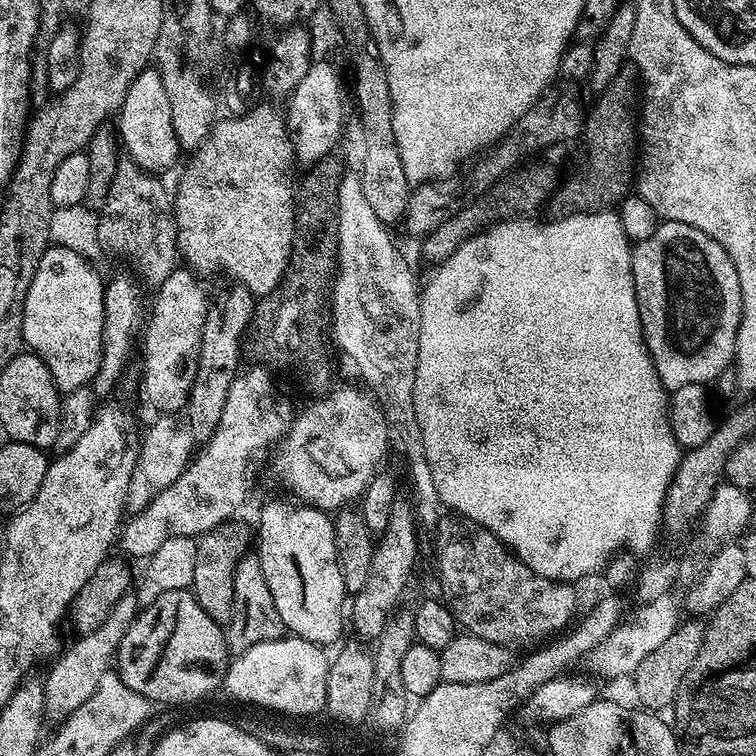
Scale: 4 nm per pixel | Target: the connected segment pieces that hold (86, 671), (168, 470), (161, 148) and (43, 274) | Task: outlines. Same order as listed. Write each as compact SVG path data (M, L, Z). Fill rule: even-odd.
M130 590L126 594L122 594L122 598L118 598L118 602L114 602L114 610L110 610L110 618L106 618L106 622L102 622L102 626L98 626L98 630L85 636L77 635L76 641L64 653L61 651L51 661L51 663L53 662L52 669L49 670L48 676L43 677L44 715L49 721L64 721L68 715L78 709L82 702L86 702L94 694L102 676L113 667L116 649L120 647L126 630L130 630L134 618L140 615L141 611L142 605L138 602L135 591Z
M172 414L157 415L157 420L148 428L144 442L138 446L134 474L130 478L130 490L126 494L126 508L129 513L141 512L170 482L178 482L178 478L188 469L188 462L194 455L192 429L183 419Z
M149 66L138 74L138 78L134 78L134 82L130 86L130 90L126 94L126 98L122 102L118 113L120 126L118 125L118 140L123 146L127 157L138 166L142 166L142 170L153 174L165 174L180 160L182 149L178 138L174 132L174 117L170 114L170 98L166 98L166 86L162 86L162 78L155 67Z
M49 246L38 262L34 282L26 294L24 307L24 344L46 362L61 393L87 388L98 374L102 362L102 326L104 325L105 277L100 277L97 265L74 250Z

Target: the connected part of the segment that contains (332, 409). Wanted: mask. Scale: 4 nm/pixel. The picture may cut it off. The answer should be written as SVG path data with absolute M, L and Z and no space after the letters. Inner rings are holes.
M340 388L328 393L323 398L311 401L312 405L304 413L293 419L288 427L287 436L275 445L276 457L272 460L272 468L276 471L276 480L288 492L293 492L299 503L309 508L319 508L329 514L343 509L351 500L359 501L367 490L373 476L377 474L384 455L388 452L390 427L384 420L384 414L376 396L371 391L360 388Z

